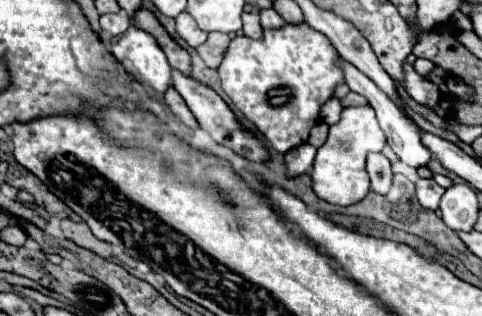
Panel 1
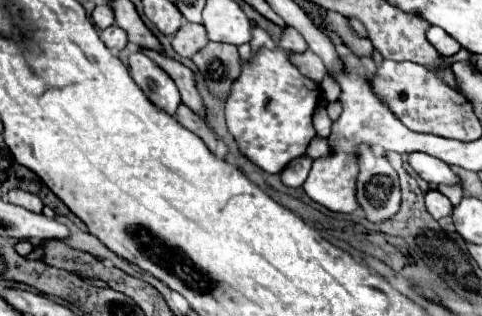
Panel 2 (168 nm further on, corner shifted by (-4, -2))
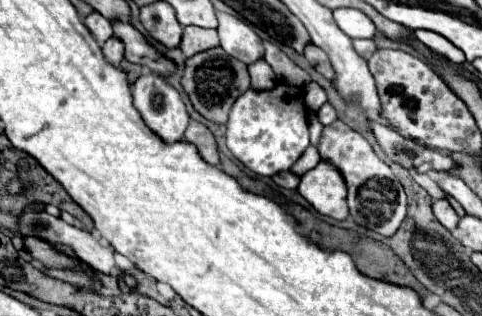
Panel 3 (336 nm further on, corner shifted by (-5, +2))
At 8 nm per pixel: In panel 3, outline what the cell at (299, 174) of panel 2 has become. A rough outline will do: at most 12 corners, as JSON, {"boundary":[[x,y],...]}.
{"boundary":[[292,171],[278,173],[274,179],[280,187],[296,189],[298,177]]}

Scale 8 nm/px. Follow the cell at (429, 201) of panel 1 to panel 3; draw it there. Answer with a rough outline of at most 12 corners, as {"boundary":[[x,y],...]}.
{"boundary":[[448,199],[432,205],[436,219],[446,229],[454,229],[460,217]]}

